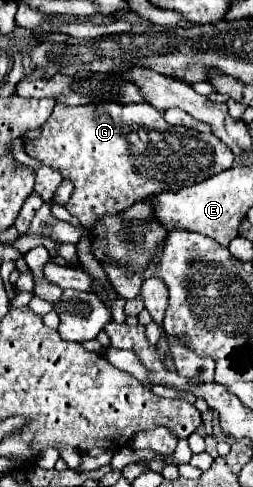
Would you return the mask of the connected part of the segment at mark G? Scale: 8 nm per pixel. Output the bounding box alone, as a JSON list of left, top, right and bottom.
[27,102,235,228]

